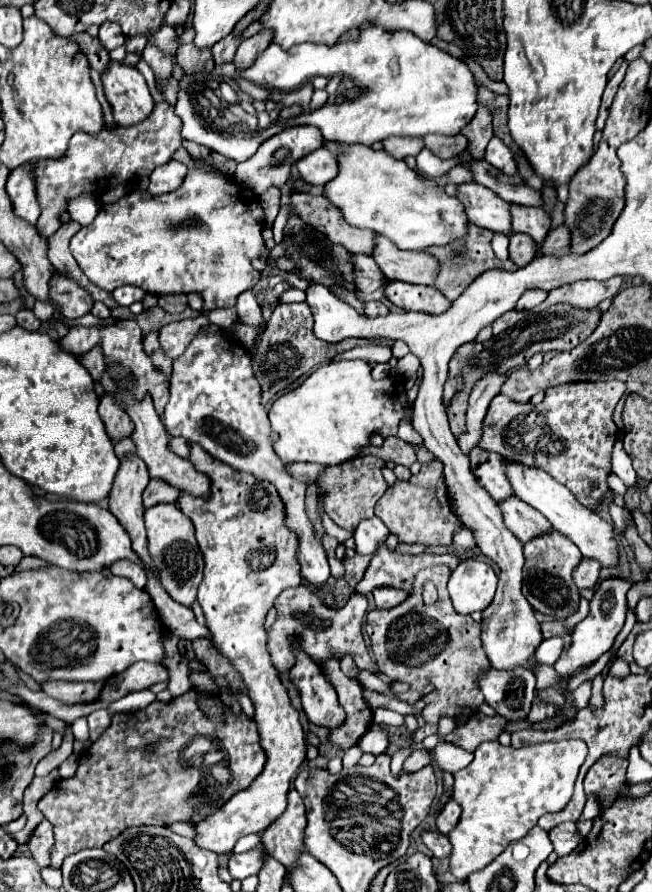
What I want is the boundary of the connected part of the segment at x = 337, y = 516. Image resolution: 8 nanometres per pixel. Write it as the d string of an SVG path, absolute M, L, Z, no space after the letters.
M361 456L355 460L347 460L345 464L329 466L319 474L319 490L325 494L325 512L327 516L345 530L355 530L357 524L365 518L373 516L375 502L387 490L387 482L383 480L381 468L383 460L375 456Z

